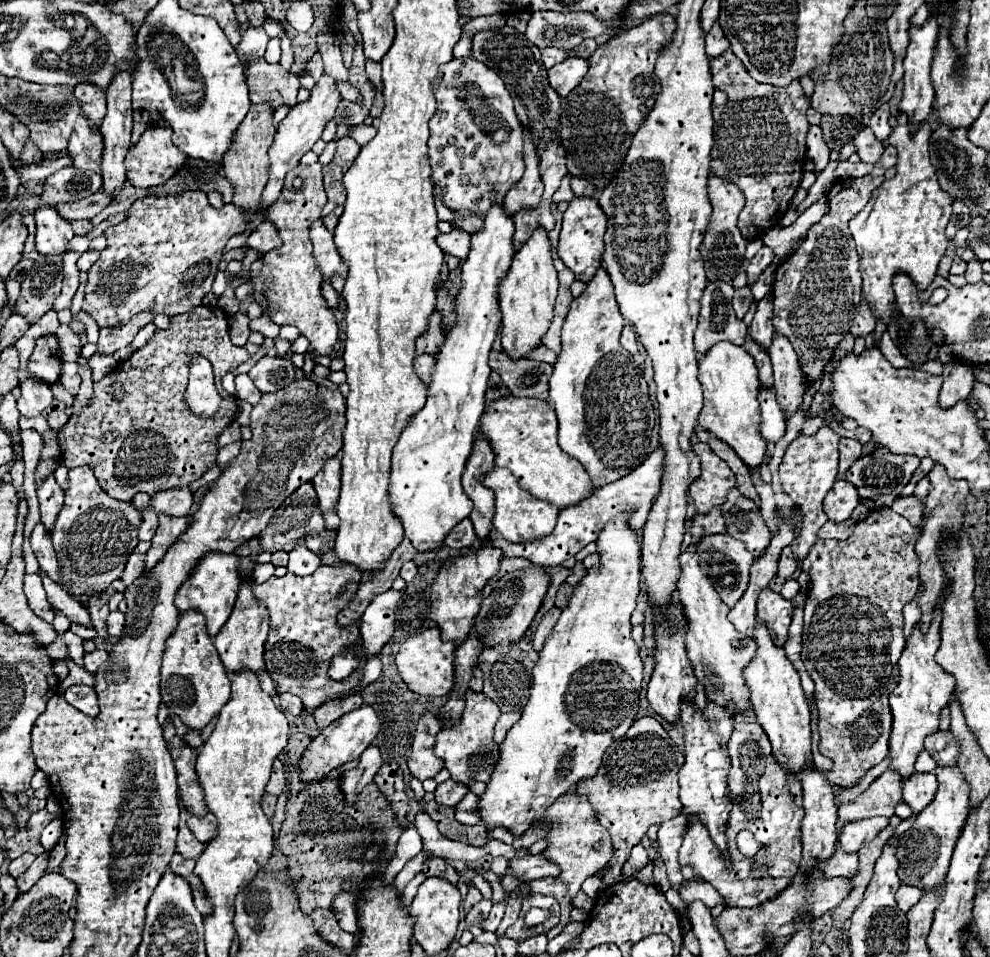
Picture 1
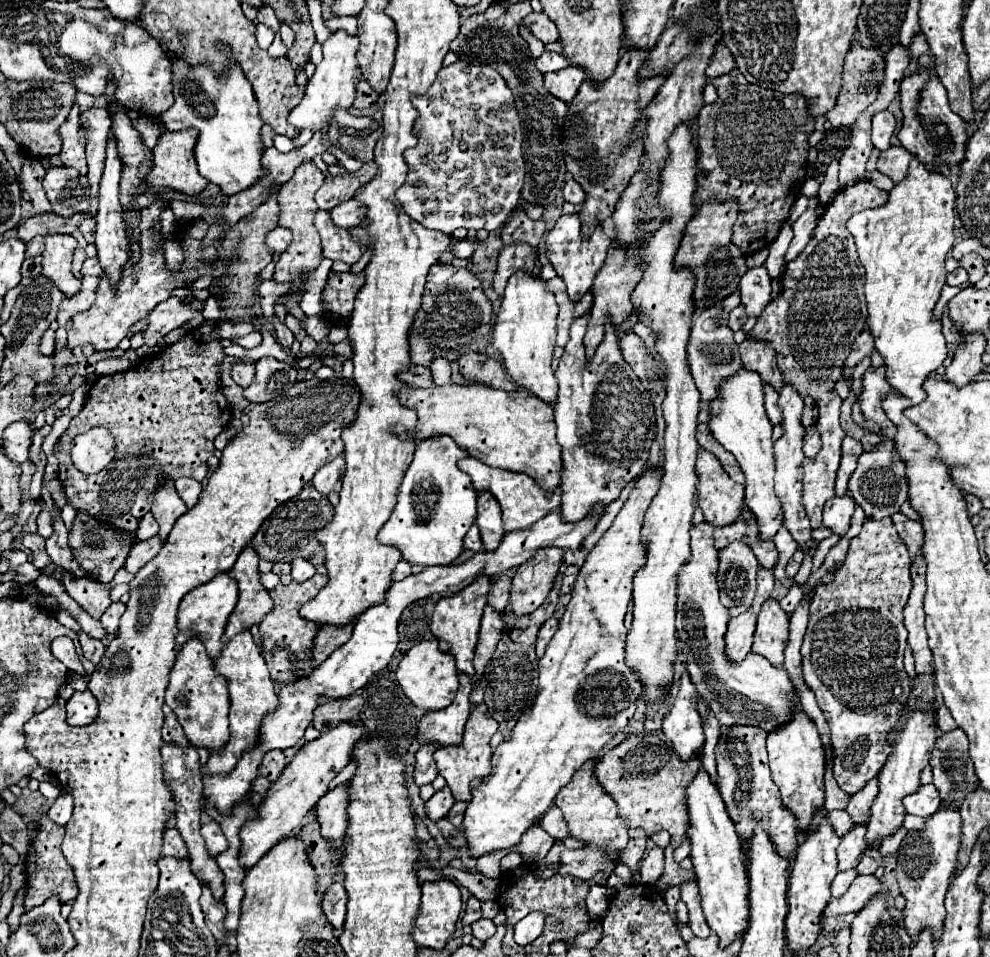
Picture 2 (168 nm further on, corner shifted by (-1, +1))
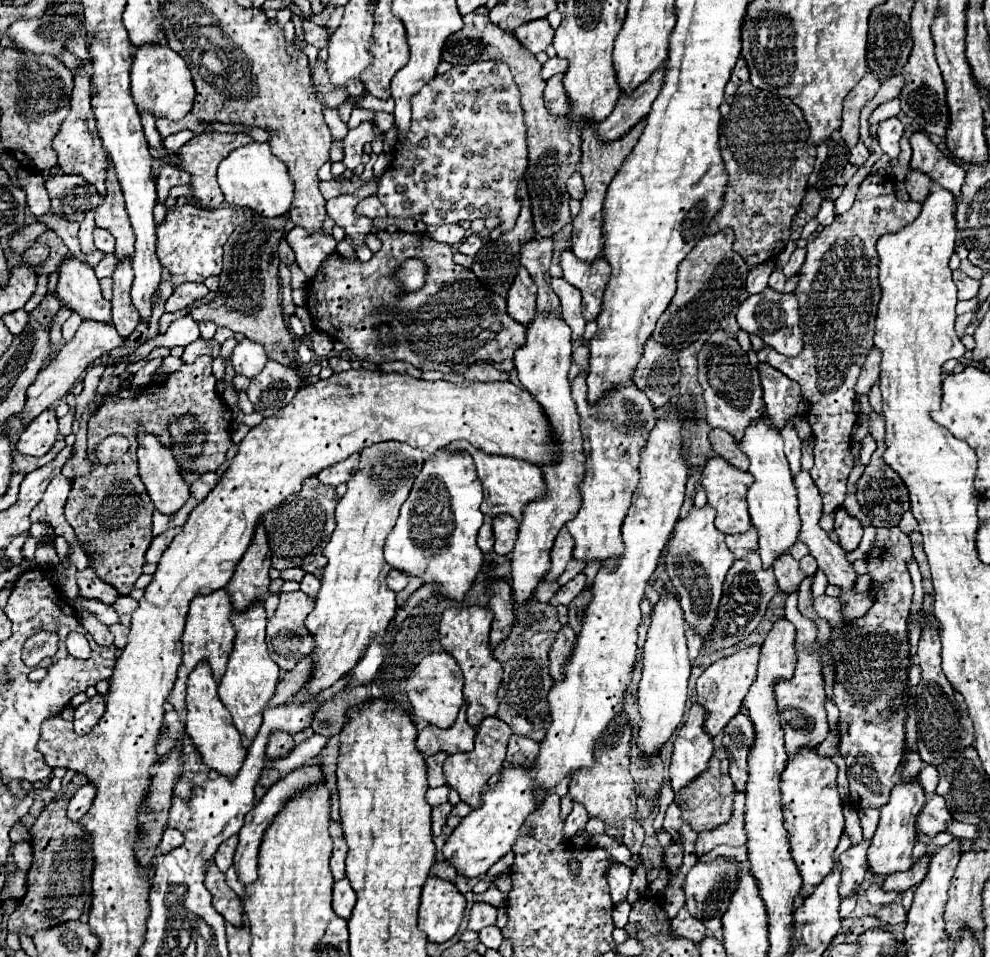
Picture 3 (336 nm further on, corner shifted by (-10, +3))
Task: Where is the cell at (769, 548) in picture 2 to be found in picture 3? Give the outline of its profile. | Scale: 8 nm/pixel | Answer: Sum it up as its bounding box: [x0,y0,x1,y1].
[773,554,807,594]

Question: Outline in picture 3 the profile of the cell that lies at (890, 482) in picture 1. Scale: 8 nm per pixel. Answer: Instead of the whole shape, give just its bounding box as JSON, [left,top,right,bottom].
[857,412,909,528]

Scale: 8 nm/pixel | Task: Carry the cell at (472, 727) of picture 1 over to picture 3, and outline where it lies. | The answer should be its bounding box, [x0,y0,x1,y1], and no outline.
[443,718,511,808]

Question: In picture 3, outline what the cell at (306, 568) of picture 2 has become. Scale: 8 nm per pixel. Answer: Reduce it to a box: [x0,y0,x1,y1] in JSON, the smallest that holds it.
[301,574,319,598]

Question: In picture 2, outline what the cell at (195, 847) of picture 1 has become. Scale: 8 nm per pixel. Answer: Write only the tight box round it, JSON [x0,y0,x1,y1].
[164,828,188,858]

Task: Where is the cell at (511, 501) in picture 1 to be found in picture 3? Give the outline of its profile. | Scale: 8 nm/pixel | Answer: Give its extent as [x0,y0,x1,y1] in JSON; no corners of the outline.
[445,442,545,520]

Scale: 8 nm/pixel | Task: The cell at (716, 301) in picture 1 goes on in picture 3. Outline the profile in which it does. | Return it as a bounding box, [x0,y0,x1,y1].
[699,328,765,442]

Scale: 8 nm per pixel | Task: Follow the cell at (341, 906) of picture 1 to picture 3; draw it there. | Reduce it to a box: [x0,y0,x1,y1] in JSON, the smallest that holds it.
[333,880,355,918]

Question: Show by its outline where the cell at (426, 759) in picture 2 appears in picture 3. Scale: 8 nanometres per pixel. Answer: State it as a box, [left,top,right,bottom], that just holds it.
[427,752,447,788]

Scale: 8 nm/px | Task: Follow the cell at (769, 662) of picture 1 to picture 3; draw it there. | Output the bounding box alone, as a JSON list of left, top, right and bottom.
[781,748,843,898]

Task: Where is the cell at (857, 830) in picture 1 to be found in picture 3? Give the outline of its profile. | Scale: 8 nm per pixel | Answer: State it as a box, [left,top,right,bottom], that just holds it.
[837,840,869,900]

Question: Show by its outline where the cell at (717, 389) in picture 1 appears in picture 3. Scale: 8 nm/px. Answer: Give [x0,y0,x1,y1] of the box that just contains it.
[737,418,801,568]

